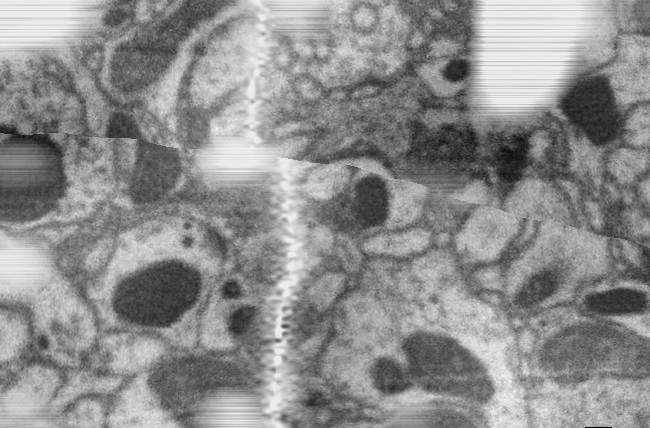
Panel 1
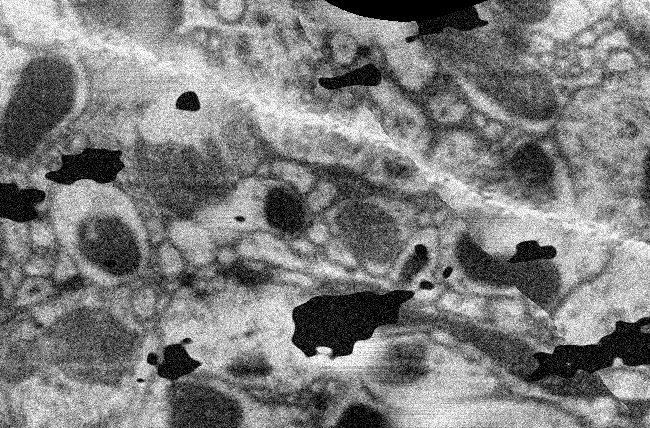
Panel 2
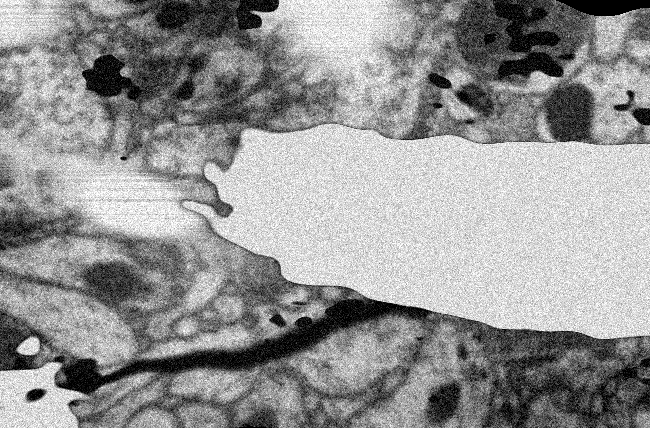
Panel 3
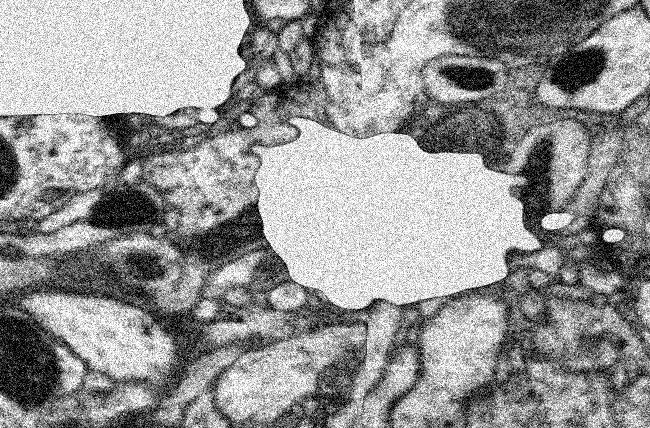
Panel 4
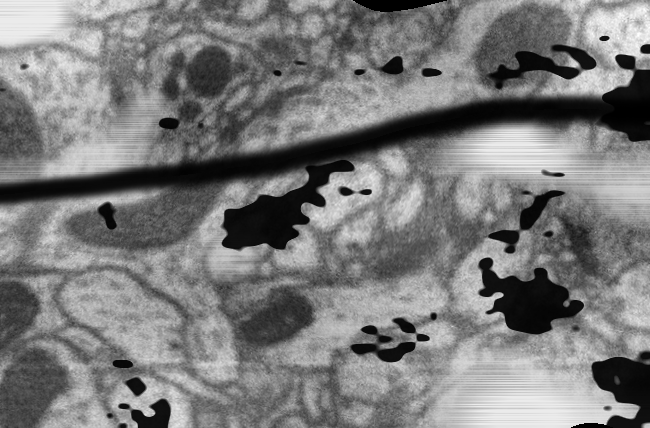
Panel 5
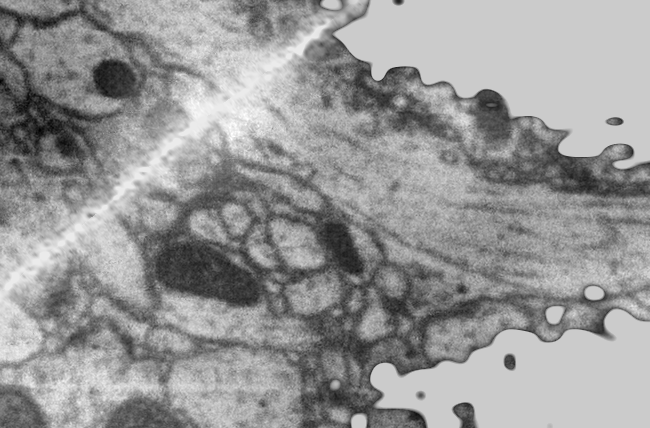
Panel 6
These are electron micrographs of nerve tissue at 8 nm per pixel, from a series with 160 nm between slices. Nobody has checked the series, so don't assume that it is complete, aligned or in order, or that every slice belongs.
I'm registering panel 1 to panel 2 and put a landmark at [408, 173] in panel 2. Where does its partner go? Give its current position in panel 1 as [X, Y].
[242, 205]

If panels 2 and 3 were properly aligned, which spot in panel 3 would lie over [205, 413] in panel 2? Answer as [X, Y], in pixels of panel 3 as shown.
[425, 419]

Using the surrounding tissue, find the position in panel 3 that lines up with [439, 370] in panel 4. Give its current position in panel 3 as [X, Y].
[442, 368]

